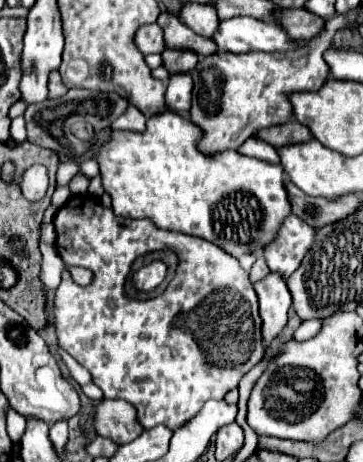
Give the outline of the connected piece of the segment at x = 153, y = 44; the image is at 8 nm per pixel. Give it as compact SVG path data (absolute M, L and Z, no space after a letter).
M156 23L142 25L142 29L138 29L138 33L136 33L136 45L144 55L162 53L166 49L166 43L164 43L162 35L164 33Z

